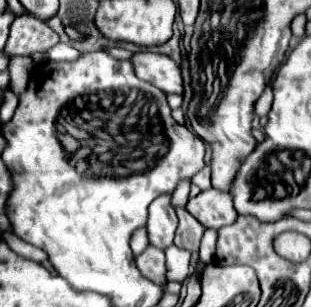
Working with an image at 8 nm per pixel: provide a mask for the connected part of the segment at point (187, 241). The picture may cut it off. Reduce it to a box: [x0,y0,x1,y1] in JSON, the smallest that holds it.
[174,209,204,253]

